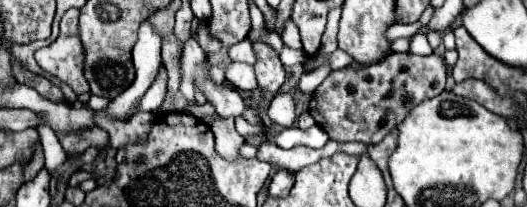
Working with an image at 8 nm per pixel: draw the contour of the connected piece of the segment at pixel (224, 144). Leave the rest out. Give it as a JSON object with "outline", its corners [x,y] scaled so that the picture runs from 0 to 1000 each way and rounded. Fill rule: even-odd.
{"outline":[[[414,565],[398,594],[398,623],[410,662],[414,739],[421,739],[421,758],[429,758],[429,768],[452,758],[452,710],[463,691],[463,671],[448,633],[444,575],[440,565]]]}

